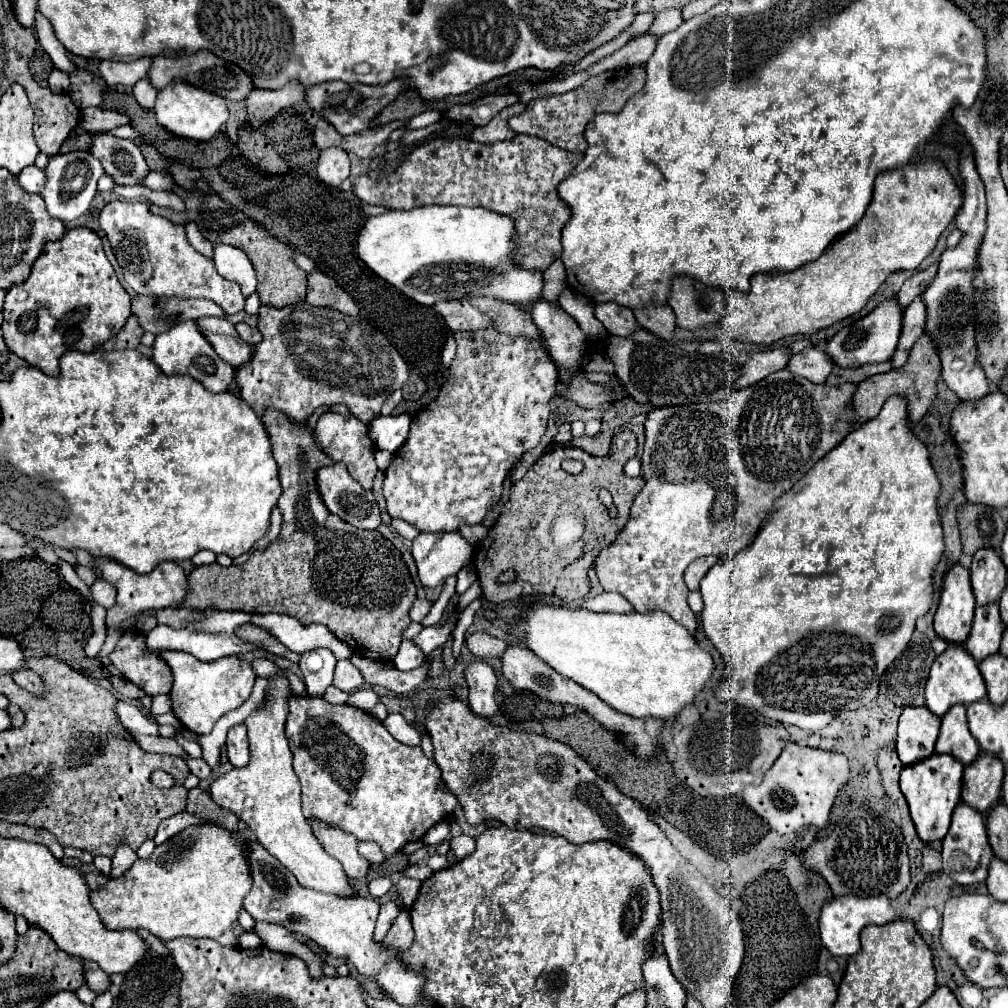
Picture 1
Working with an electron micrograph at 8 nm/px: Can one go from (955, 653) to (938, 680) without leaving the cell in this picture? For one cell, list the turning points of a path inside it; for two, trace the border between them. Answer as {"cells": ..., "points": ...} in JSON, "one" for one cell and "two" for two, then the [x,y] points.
{"cells":"one","points":[[946,664]]}

